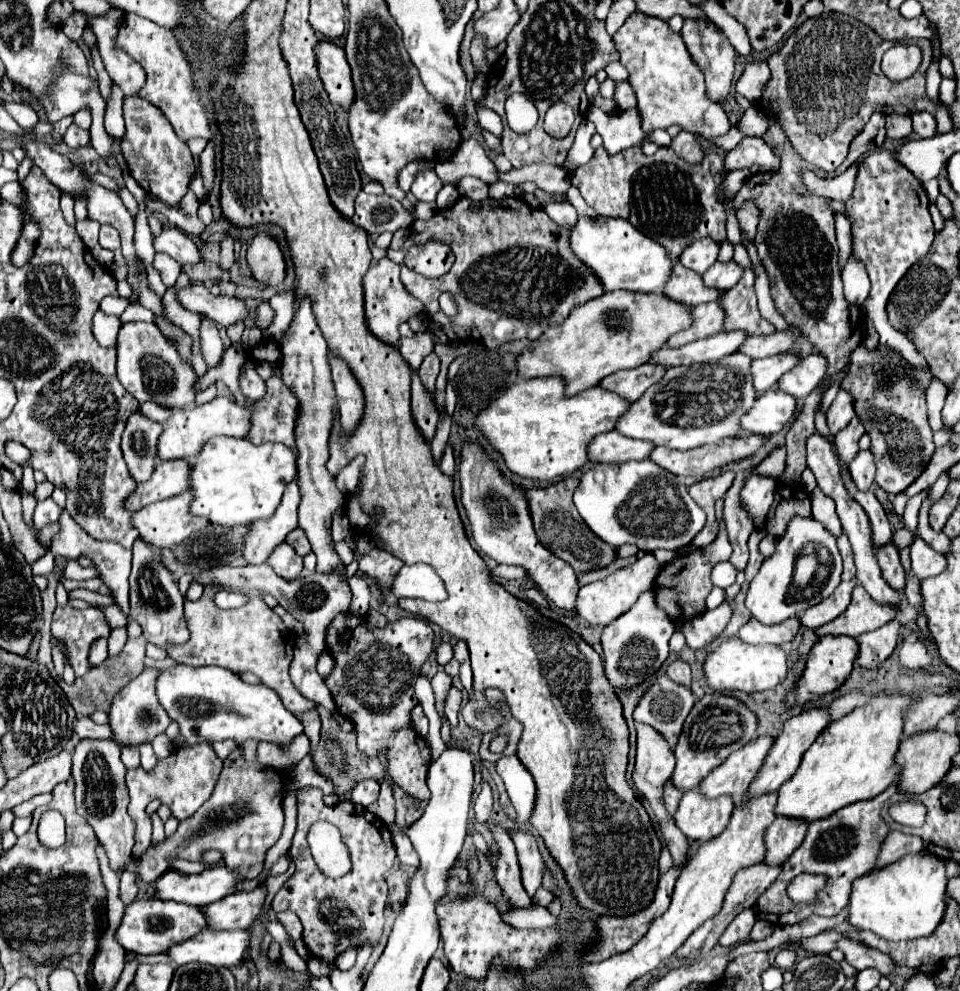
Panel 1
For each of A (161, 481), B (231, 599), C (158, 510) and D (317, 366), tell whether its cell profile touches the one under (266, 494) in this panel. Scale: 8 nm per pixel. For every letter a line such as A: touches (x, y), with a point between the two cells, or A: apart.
A: touches (188, 475)
B: apart
C: touches (191, 511)
D: touches (296, 466)

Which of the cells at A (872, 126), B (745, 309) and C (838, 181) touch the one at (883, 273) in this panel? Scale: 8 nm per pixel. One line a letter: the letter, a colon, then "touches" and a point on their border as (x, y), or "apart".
A: touches (866, 153)
B: apart
C: touches (853, 183)

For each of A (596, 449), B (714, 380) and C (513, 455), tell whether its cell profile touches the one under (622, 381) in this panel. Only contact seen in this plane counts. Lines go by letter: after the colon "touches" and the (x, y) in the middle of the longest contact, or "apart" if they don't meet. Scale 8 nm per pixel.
A: apart
B: touches (649, 386)
C: touches (614, 392)

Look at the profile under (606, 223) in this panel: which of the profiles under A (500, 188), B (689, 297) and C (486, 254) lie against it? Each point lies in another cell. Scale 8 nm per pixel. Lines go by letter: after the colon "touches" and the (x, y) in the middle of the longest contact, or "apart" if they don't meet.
A: apart
B: touches (667, 279)
C: touches (583, 262)

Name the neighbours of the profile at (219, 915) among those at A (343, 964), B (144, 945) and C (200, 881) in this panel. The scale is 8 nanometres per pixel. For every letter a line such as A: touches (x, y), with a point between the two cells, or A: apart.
A: apart
B: touches (203, 916)
C: touches (216, 900)

